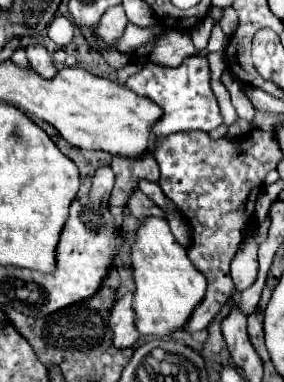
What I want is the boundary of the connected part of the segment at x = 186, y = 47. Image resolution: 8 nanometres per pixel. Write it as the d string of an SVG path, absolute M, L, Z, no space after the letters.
M166 28L160 38L156 38L154 50L150 52L150 58L162 66L180 66L180 62L188 54L196 54L198 50L192 44L190 32L188 30L178 30L178 28Z

